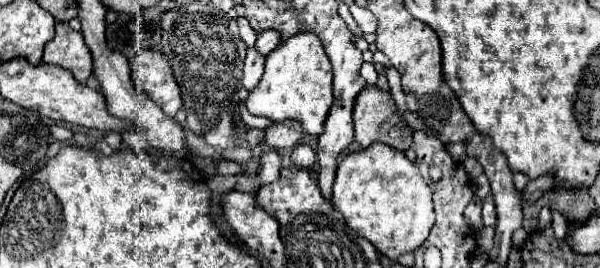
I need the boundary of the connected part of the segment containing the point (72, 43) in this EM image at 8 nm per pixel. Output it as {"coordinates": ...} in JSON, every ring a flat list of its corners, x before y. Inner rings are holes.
{"coordinates":[[56,24,56,34,46,44,42,62,70,70,80,84,92,74,92,54,84,44,82,34,74,32,68,24]]}

